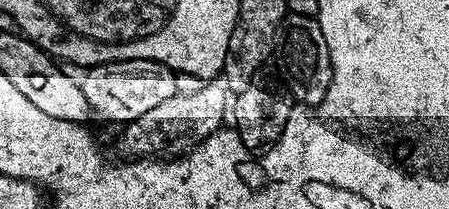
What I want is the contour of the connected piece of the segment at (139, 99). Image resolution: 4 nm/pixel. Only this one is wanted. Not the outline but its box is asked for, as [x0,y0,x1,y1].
[79,59,177,123]

